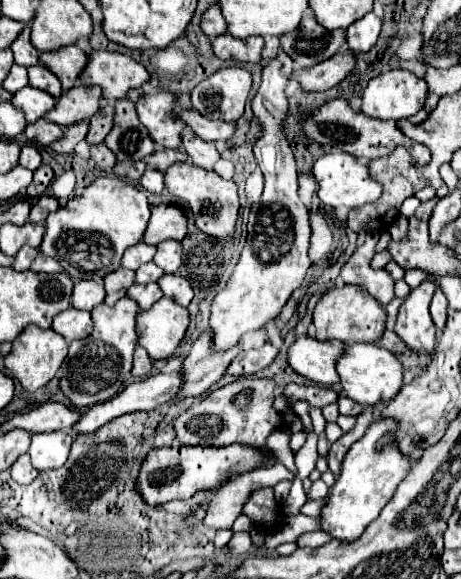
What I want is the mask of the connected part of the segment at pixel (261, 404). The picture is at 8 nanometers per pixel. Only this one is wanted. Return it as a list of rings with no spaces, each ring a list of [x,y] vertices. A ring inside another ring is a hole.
[[[238,378],[236,382],[210,392],[206,398],[192,404],[184,414],[176,418],[174,430],[176,430],[178,440],[188,446],[200,446],[200,444],[226,446],[226,444],[238,442],[252,448],[264,448],[266,446],[264,442],[272,432],[288,428],[282,414],[278,414],[278,410],[274,410],[272,406],[274,388],[276,384],[270,378]],[[242,390],[250,390],[250,402],[246,408],[238,408],[234,404],[234,398]]]

